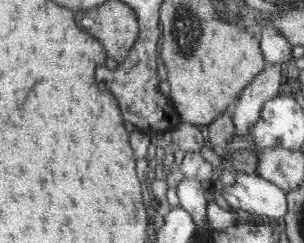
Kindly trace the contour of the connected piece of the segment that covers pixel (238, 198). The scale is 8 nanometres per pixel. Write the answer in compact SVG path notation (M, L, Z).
M235 173L234 183L228 186L220 187L222 201L233 208L237 208L248 218L258 215L264 215L272 223L279 223L287 210L287 201L285 192L277 185L266 181L263 177L250 175L249 173Z

